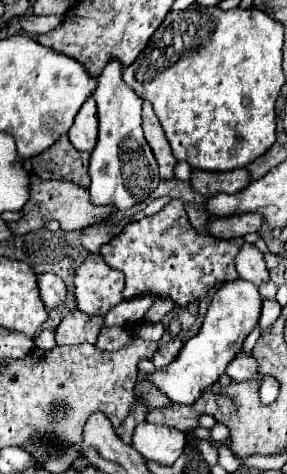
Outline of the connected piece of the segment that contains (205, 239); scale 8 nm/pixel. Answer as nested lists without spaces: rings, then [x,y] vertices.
[[[172,200],[162,212],[146,216],[140,222],[126,224],[120,236],[100,248],[100,254],[110,268],[124,272],[124,300],[156,294],[170,296],[178,306],[188,306],[194,300],[204,298],[214,284],[236,278],[234,258],[242,244],[242,238],[220,240],[212,236],[200,236],[188,224],[182,200]]]

